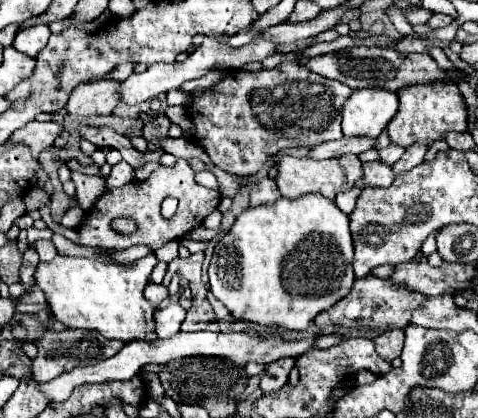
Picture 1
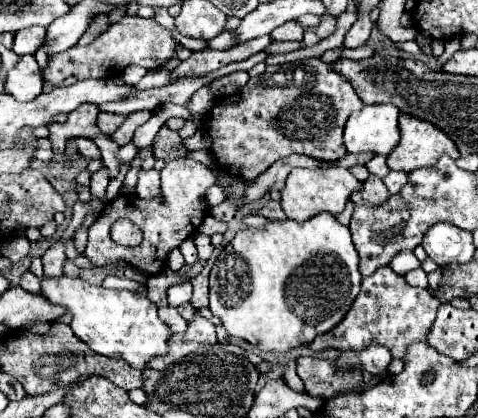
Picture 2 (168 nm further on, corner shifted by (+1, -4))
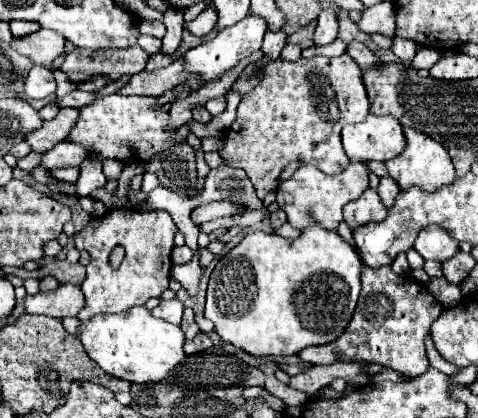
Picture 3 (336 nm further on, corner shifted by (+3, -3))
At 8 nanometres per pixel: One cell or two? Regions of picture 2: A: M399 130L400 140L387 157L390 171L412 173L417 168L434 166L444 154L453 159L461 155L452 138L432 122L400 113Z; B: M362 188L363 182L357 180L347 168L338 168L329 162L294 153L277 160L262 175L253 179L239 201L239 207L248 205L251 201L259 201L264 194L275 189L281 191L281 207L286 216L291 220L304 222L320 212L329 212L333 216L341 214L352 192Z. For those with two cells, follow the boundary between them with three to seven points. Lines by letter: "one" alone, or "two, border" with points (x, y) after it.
A: one
B: two, border (329, 164), (316, 168), (295, 167), (285, 177), (281, 191)

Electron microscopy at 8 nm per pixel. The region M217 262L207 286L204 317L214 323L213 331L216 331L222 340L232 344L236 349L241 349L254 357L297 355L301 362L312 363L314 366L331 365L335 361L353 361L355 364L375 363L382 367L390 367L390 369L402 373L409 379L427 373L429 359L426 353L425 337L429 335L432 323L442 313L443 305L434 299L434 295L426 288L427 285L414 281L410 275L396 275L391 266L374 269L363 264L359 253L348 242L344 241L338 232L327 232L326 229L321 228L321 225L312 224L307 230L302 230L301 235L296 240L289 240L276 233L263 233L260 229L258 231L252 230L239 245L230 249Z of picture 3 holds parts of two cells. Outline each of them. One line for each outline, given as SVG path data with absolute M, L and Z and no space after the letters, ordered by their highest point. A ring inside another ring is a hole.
M312 224L307 230L302 230L302 233L296 240L289 240L281 237L276 233L263 233L258 231L250 231L249 234L242 239L239 245L230 249L225 253L220 261L217 261L208 283L208 290L206 293L206 307L204 310L204 317L214 323L214 330L226 343L230 343L236 349L241 349L254 357L266 357L266 355L283 356L297 355L304 349L312 346L324 346L333 341L337 341L338 337L344 333L352 319L357 302L359 301L361 290L361 272L363 268L363 260L357 251L354 250L348 242L344 241L338 232L327 232L326 229L321 228L321 225Z
M363 264L359 301L344 333L337 341L324 346L308 347L297 357L301 362L312 363L314 366L331 365L335 361L375 363L390 367L409 379L427 373L429 359L425 337L429 335L432 323L442 313L443 305L434 299L426 286L414 281L410 275L396 275L391 266L374 269Z

